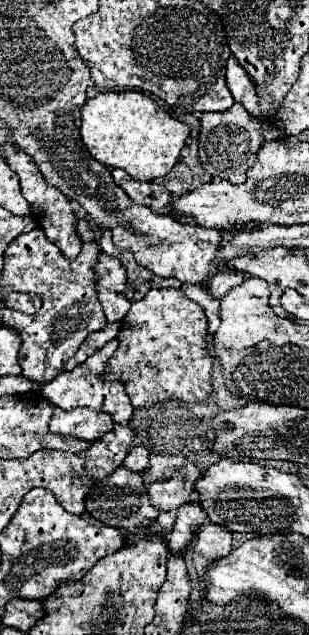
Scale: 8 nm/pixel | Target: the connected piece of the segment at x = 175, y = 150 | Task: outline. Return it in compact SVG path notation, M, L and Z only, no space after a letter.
M109 91L87 99L81 107L81 139L89 153L107 167L119 167L137 181L163 177L179 161L189 125L173 119L141 91Z

